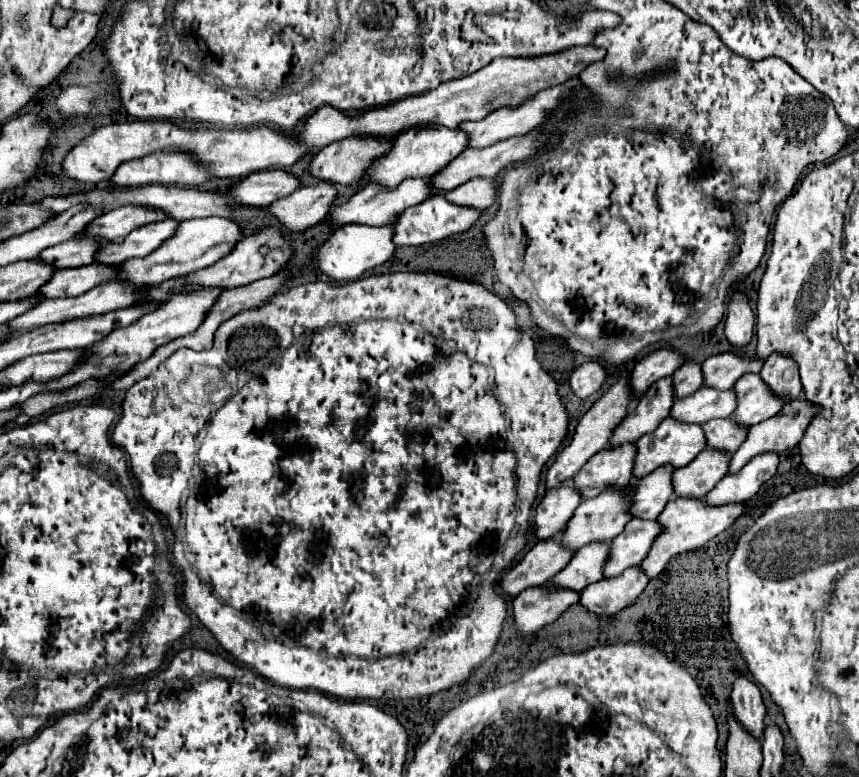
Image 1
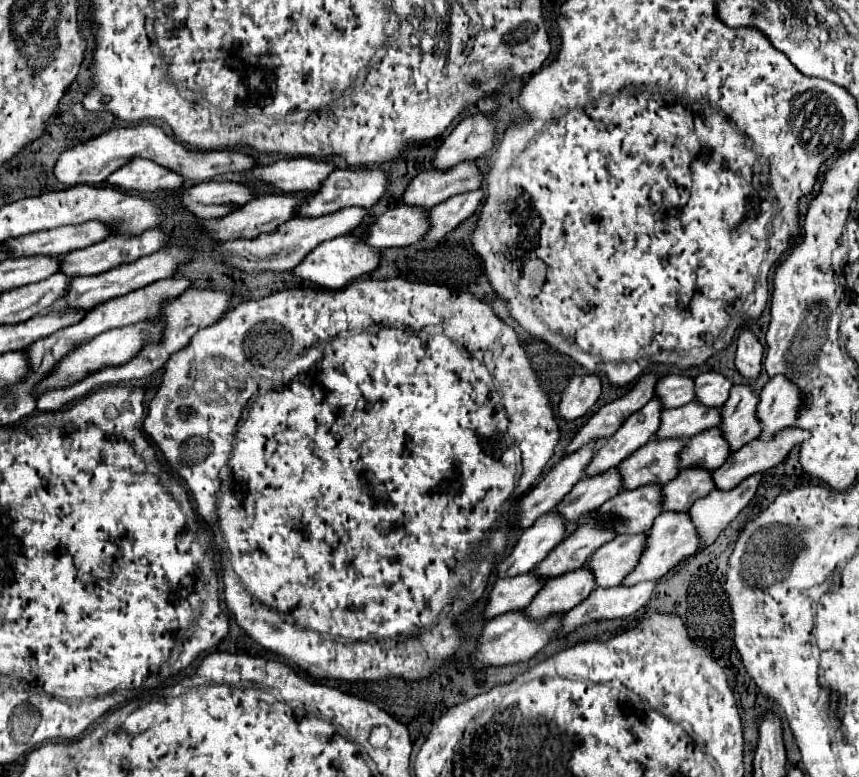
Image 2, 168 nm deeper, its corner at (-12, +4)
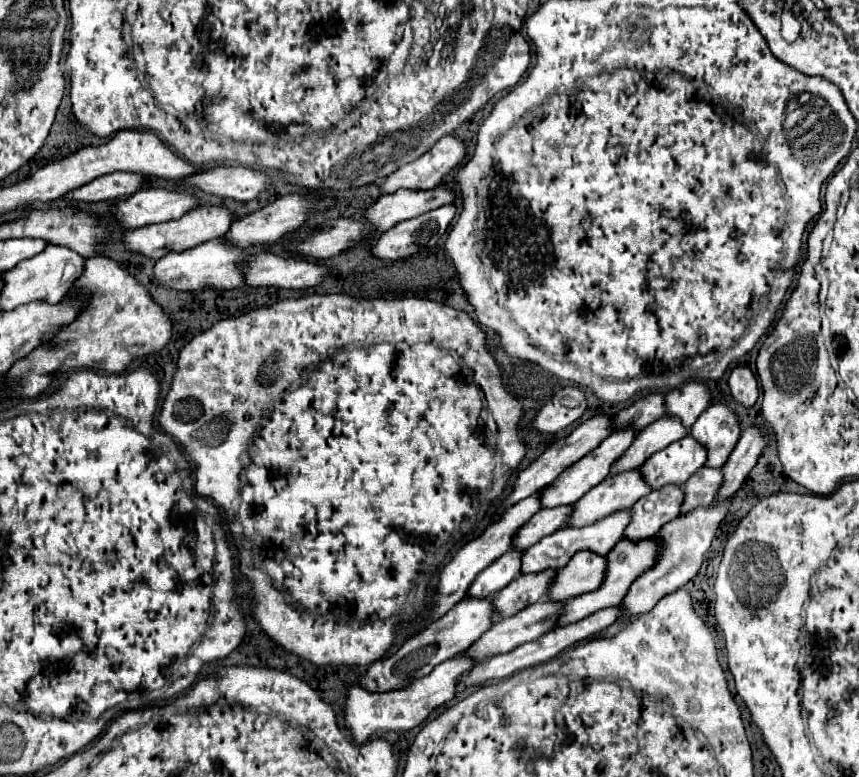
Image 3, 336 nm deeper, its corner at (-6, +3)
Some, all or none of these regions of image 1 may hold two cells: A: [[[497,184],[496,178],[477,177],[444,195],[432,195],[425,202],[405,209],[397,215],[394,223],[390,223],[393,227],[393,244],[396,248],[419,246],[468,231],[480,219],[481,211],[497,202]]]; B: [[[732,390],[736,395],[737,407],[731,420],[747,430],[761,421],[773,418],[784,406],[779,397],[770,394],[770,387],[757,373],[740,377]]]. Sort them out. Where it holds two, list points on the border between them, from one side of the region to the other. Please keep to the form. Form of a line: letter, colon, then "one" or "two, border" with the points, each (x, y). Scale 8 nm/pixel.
A: two, border (444, 195), (447, 200), (454, 204), (471, 207), (480, 211)
B: one

